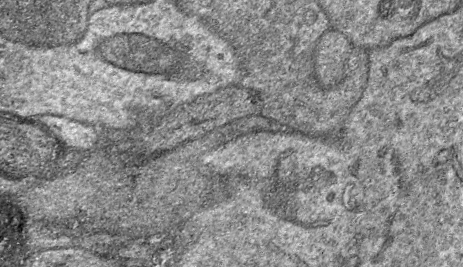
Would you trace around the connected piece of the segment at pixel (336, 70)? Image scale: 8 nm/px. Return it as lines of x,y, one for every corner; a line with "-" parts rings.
329,29
318,40
314,50
314,69
318,83
324,88
339,84
353,45
340,31

